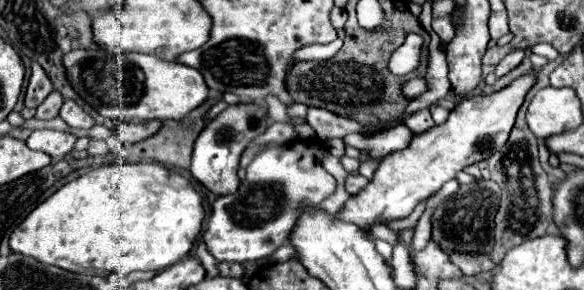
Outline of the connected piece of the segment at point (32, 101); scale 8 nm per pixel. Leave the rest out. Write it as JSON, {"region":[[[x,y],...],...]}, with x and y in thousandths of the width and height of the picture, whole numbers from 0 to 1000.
{"region":[[[53,214],[53,269],[50,269],[50,297],[43,317],[43,366],[46,372],[63,372],[80,324],[91,310],[84,262],[74,248],[74,234],[60,214]]]}

